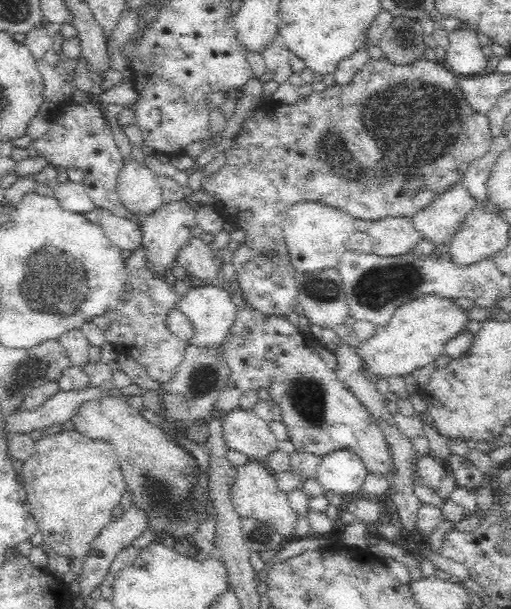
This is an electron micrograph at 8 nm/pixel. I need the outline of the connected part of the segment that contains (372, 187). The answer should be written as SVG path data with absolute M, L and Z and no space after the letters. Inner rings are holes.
M425 56L414 58L409 63L393 63L387 57L370 59L370 61L353 77L346 85L335 84L325 87L322 91L313 91L310 96L299 100L295 105L286 106L261 106L253 112L242 124L241 130L236 134L235 140L227 153L226 163L217 172L201 176L200 190L205 192L219 211L222 218L229 218L233 226L239 228L245 234L245 242L232 258L234 270L238 276L242 293L246 300L251 302L255 310L265 315L287 315L292 312L297 304L297 285L295 281L296 268L291 266L287 254L283 222L287 218L287 210L303 200L315 200L321 204L339 209L347 213L351 218L359 218L365 222L393 216L412 217L419 209L428 205L437 195L443 194L454 182L461 181L463 175L473 162L480 160L491 150L494 137L491 131L488 114L482 114L466 100L461 87L459 77L455 77L440 61L428 60ZM276 251L277 254L270 261L262 256L262 252Z

